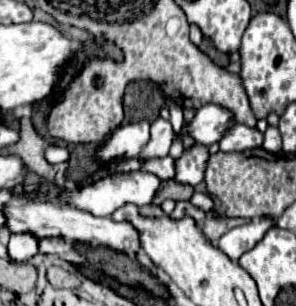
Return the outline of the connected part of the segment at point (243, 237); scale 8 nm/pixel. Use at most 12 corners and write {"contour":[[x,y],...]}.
{"contour":[[261,218],[223,234],[217,248],[233,262],[273,226]]}

